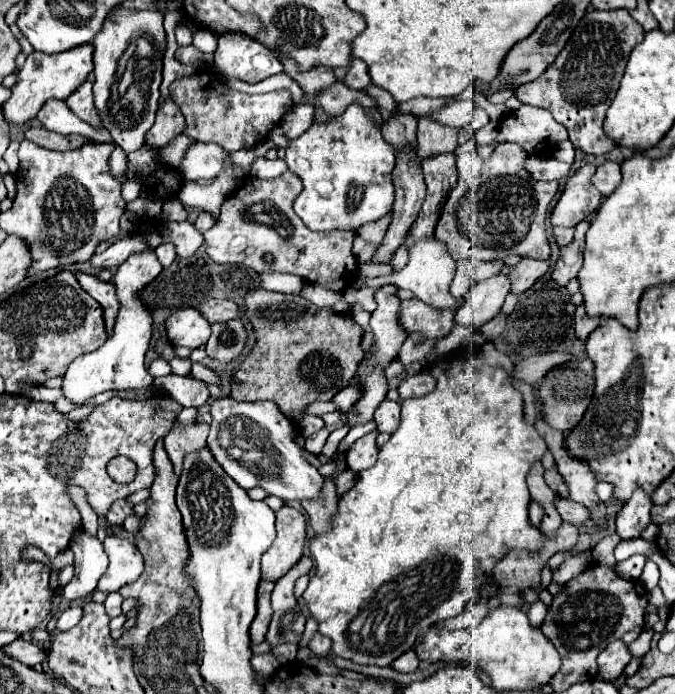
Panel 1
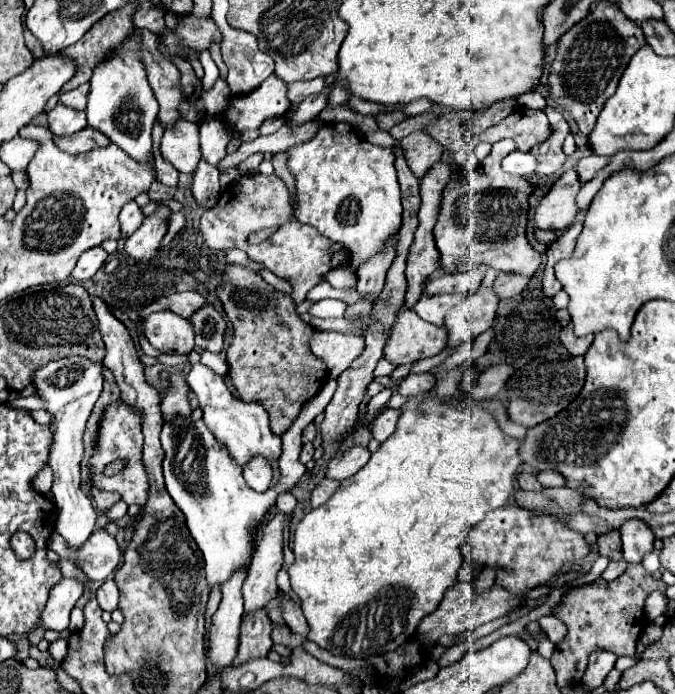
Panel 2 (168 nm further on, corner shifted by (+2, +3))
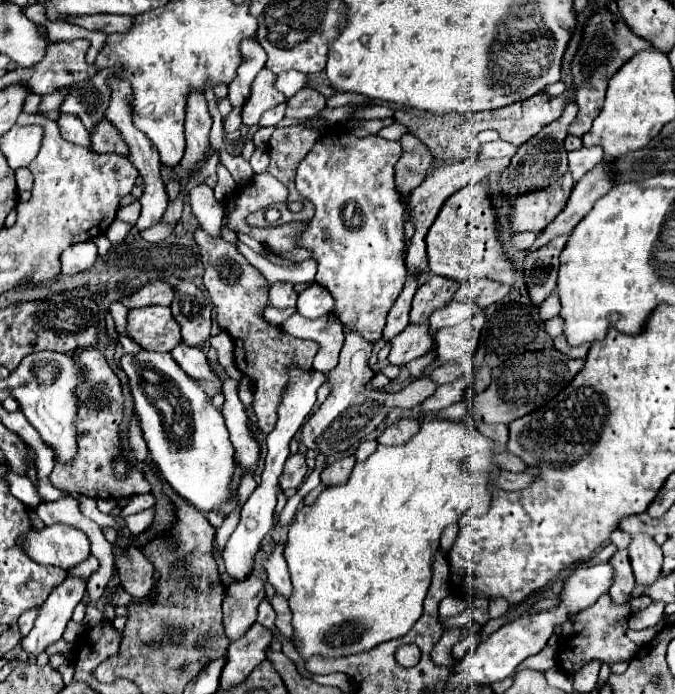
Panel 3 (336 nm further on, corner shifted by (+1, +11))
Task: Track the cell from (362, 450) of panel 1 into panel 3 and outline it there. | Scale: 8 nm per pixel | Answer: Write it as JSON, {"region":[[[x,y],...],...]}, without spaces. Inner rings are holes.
{"region":[[[347,456],[347,458],[343,458],[343,460],[337,460],[337,462],[329,464],[329,466],[321,472],[321,484],[327,486],[327,488],[345,484],[345,480],[349,478],[353,466],[355,466],[355,456]]]}

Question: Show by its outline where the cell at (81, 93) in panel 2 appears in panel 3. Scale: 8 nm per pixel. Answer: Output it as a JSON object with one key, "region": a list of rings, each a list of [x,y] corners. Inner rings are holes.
{"region":[[[53,92],[53,94],[49,94],[49,96],[43,96],[43,98],[41,98],[41,104],[39,104],[39,114],[57,110],[59,104],[61,104],[61,100],[63,100],[63,94],[61,94],[61,92]]]}

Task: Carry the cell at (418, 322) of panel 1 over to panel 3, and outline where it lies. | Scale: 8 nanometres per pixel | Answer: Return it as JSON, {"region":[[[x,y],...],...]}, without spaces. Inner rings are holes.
{"region":[[[409,324],[391,340],[391,346],[393,348],[389,354],[389,362],[395,366],[405,366],[407,362],[423,356],[433,346],[433,336],[429,332],[429,326]]]}

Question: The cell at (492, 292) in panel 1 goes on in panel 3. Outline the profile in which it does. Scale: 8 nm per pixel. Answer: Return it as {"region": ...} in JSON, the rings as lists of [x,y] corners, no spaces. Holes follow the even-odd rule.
{"region":[[[475,314],[467,322],[453,326],[453,328],[441,328],[435,332],[437,342],[436,365],[446,362],[456,362],[463,356],[471,356],[479,344],[481,328],[485,324],[485,314]]]}

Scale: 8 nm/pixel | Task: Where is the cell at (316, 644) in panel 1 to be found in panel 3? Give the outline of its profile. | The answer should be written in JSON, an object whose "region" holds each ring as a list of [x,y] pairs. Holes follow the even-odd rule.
{"region":[[[277,542],[275,544],[275,550],[271,552],[271,556],[265,560],[265,572],[267,572],[267,578],[269,578],[269,584],[279,590],[283,596],[289,598],[289,592],[291,592],[291,582],[289,582],[289,570],[287,570],[287,562],[285,562],[285,556],[283,556],[283,550],[285,550],[285,544],[283,542]]]}

